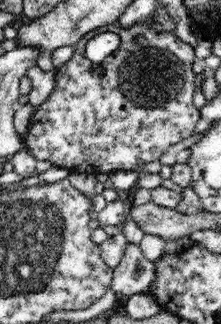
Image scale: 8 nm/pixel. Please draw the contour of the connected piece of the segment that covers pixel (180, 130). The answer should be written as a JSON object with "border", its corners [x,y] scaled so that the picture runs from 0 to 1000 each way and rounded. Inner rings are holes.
{"border":[[[647,65],[584,86],[489,74],[398,99],[330,142],[326,182],[249,207],[253,269],[217,306],[149,343],[136,392],[109,417],[109,454],[127,472],[172,497],[226,497],[244,512],[330,534],[633,534],[665,503],[719,494],[760,454],[878,414],[878,386],[910,364],[869,296],[900,259],[900,238],[869,222],[878,151],[869,139],[814,127],[787,102],[715,102],[706,90],[679,90],[679,77],[688,71]],[[475,96],[534,105],[548,133],[538,151],[452,194],[475,213],[471,231],[430,235],[416,228],[425,198],[385,176],[385,142],[407,117]],[[624,111],[643,120],[606,127]]]}

